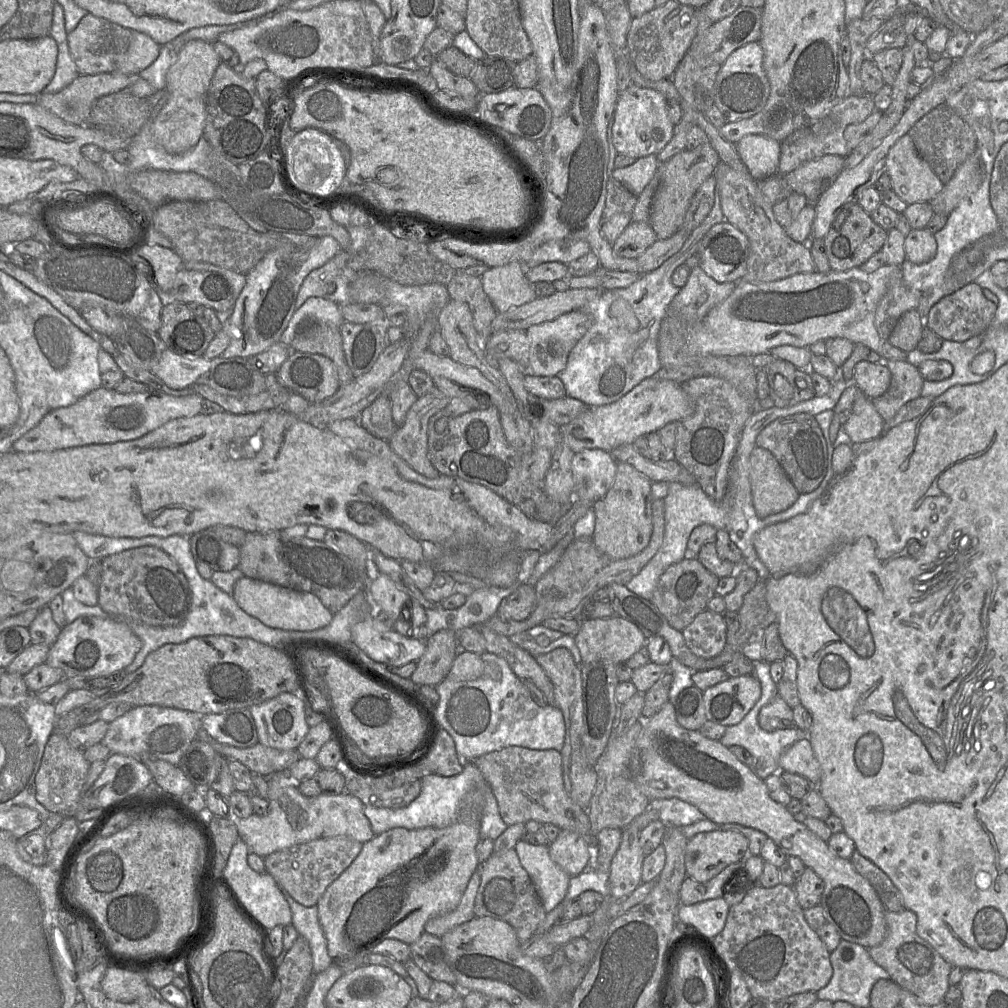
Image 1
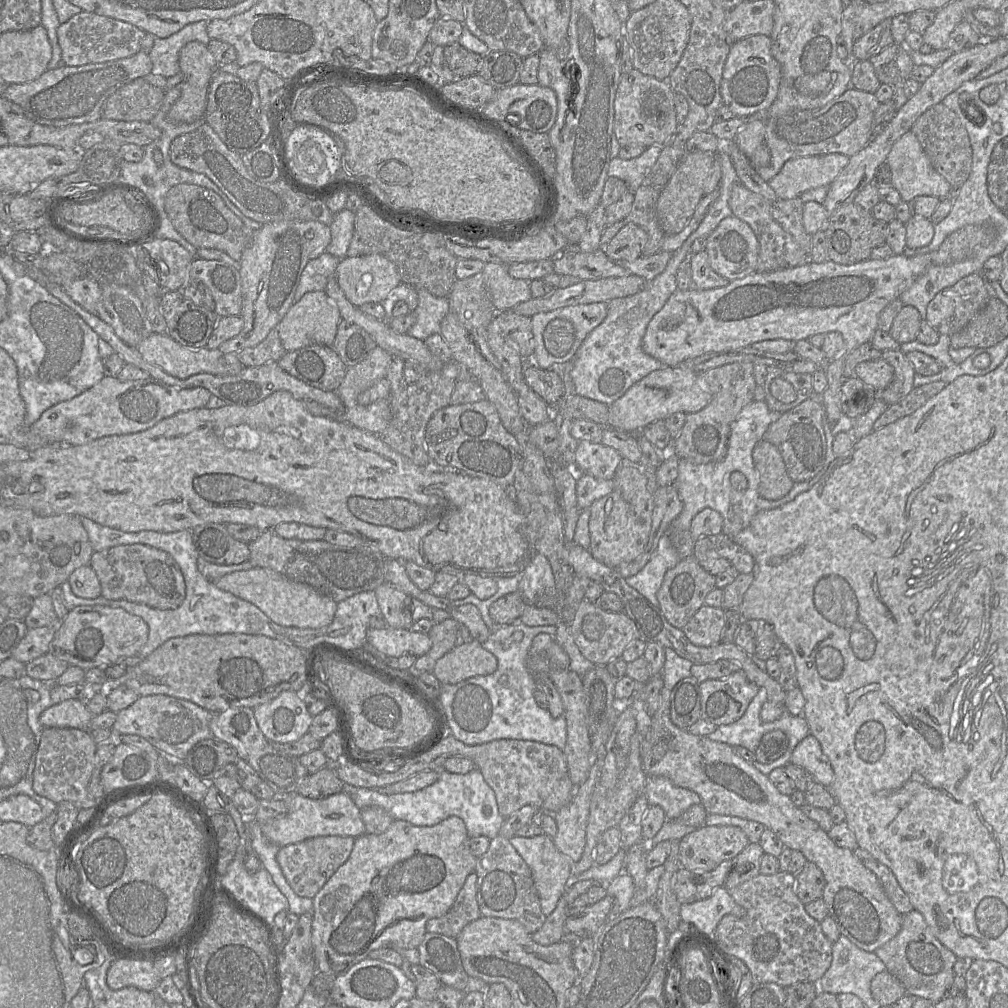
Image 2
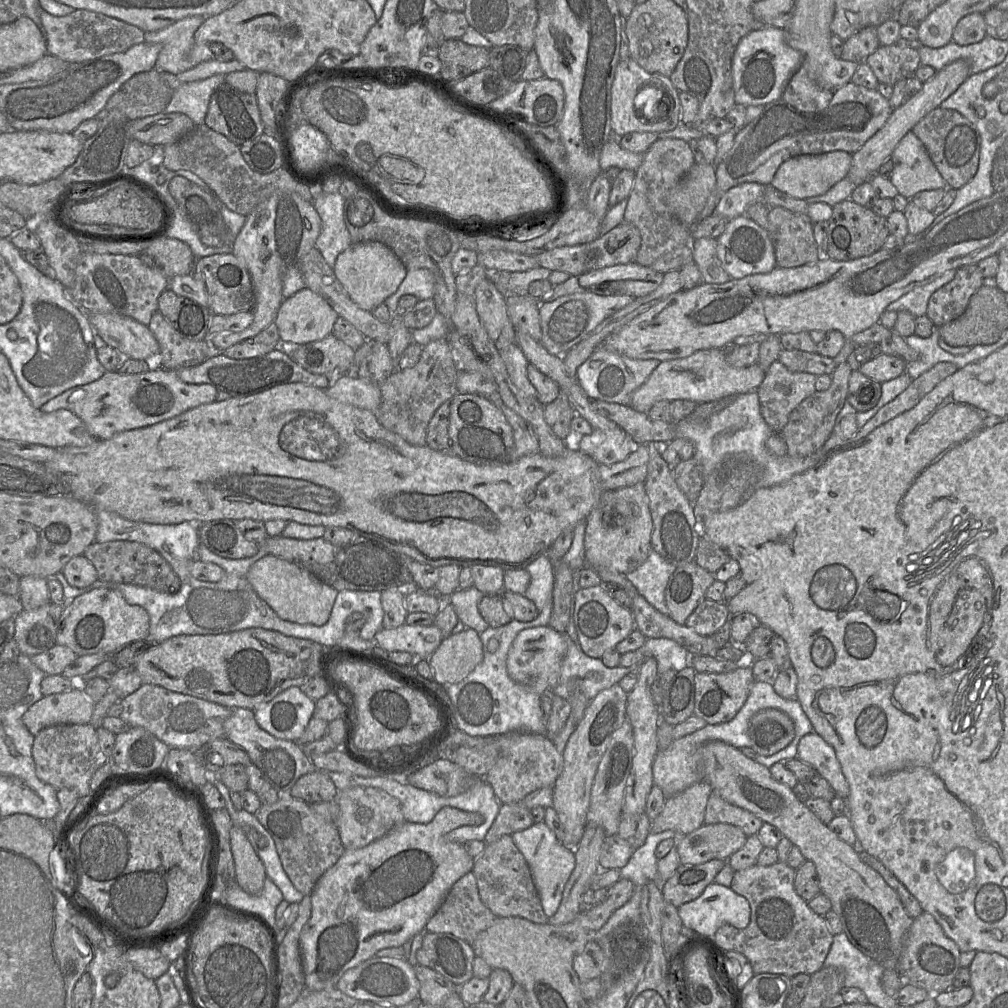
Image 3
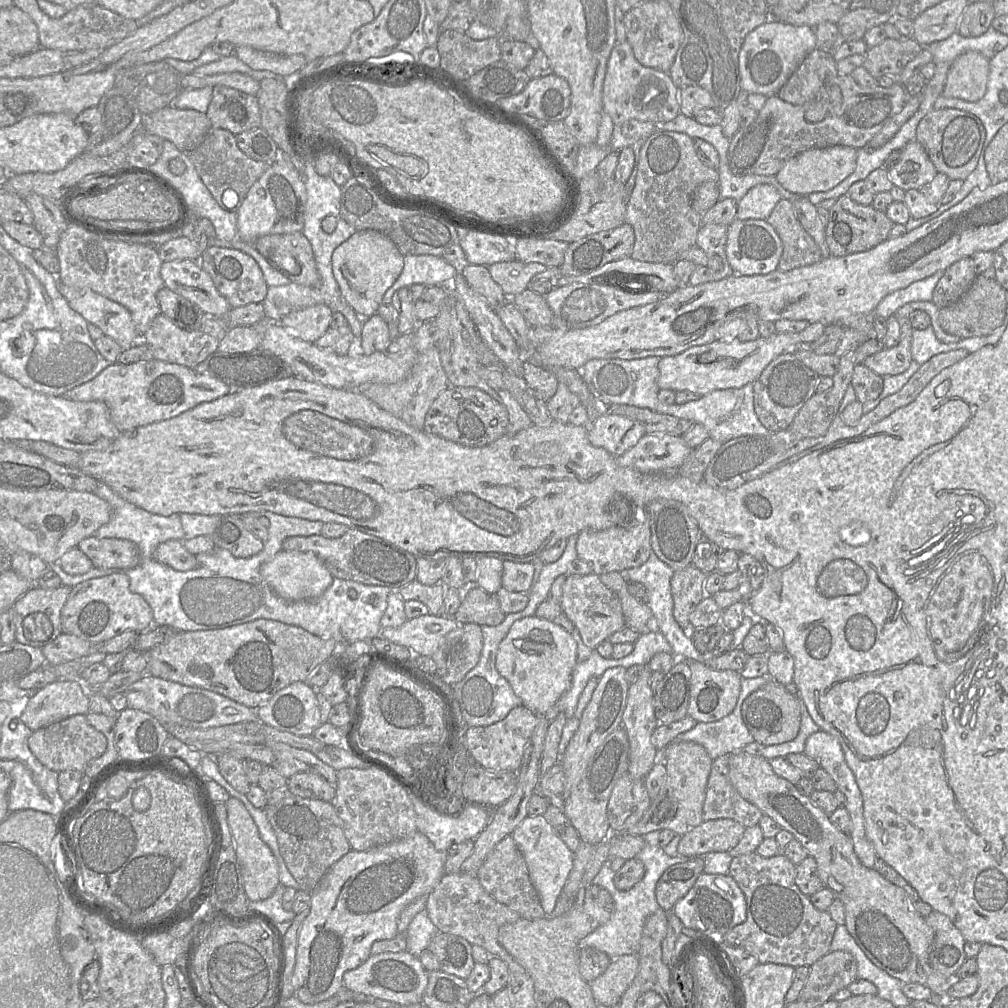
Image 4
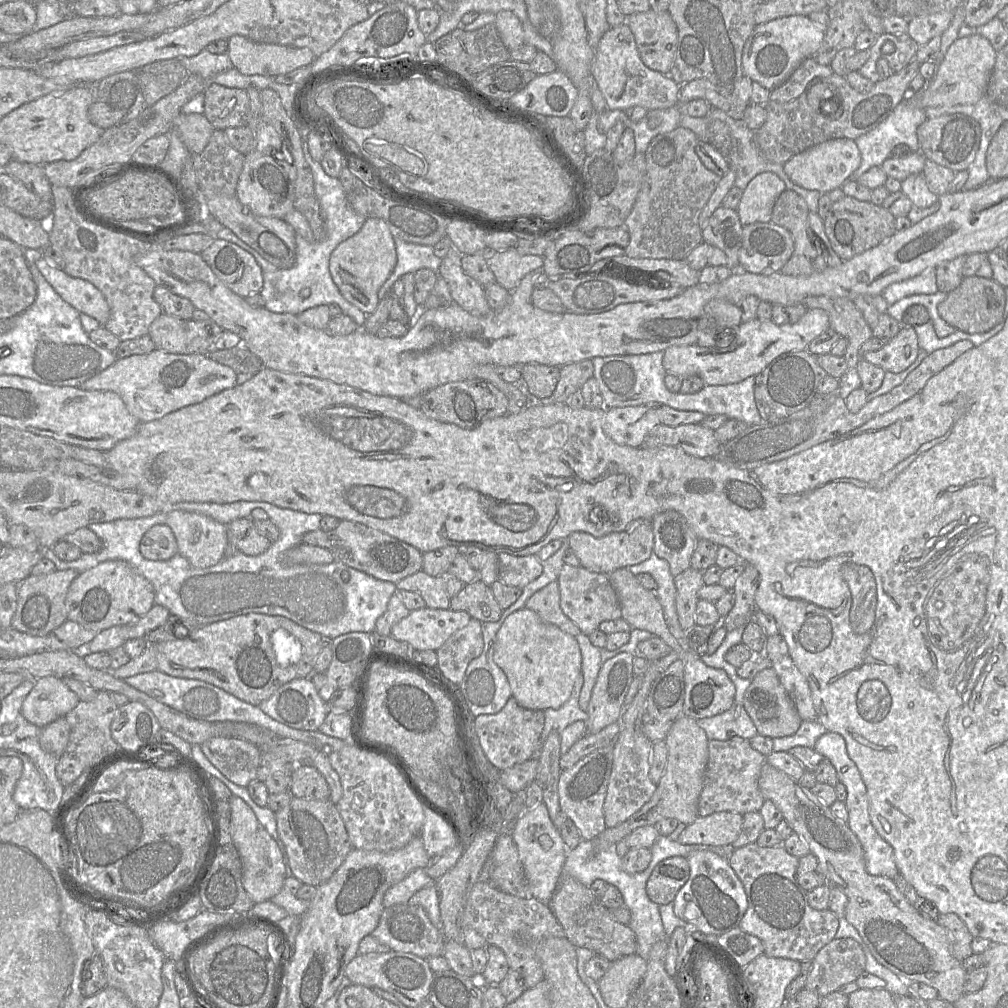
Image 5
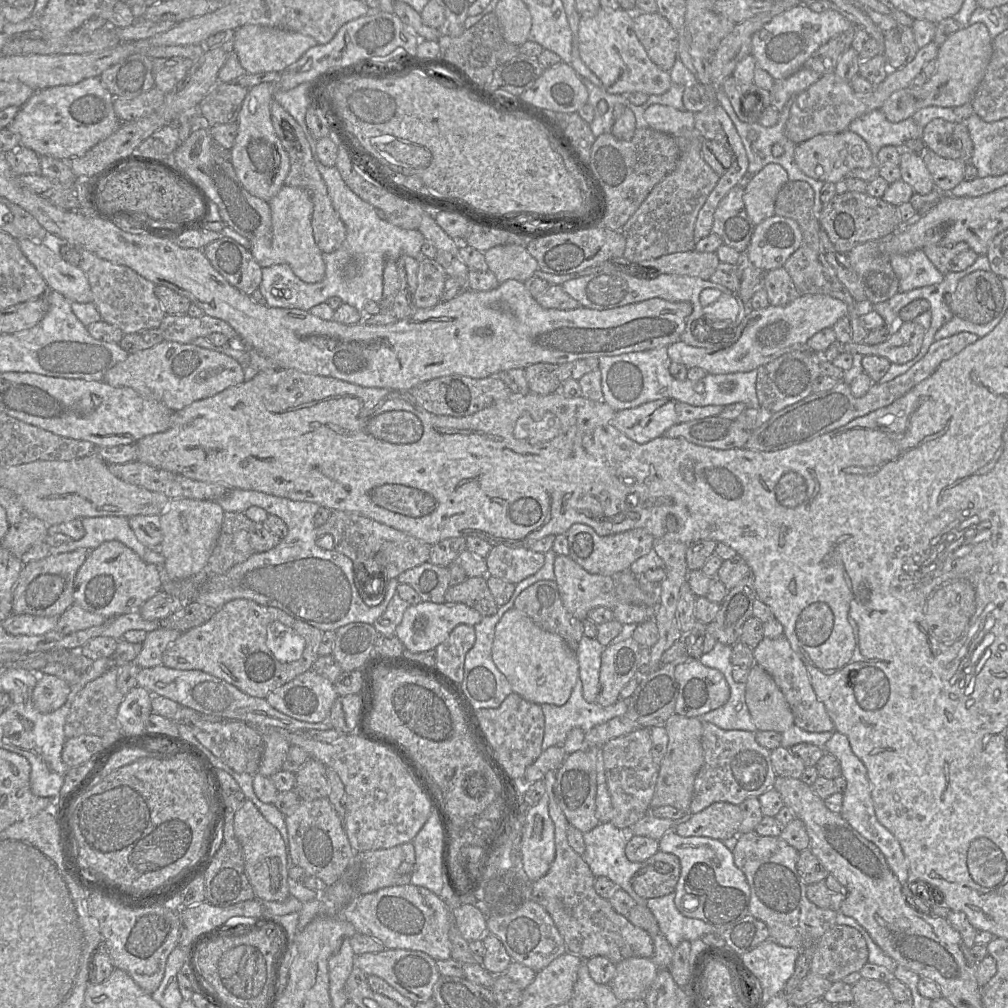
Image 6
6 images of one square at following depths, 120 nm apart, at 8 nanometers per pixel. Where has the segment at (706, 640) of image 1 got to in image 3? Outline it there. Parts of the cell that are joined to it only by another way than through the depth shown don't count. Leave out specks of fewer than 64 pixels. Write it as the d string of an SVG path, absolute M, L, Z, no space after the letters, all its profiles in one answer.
M705 599L688 617L685 625L702 636L712 636L730 618L725 601Z

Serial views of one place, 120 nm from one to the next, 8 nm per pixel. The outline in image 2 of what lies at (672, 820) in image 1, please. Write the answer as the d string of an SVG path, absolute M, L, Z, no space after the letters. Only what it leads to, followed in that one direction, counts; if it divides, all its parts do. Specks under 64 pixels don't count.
M646 775L645 795L649 805L660 806L669 821L677 819L692 805L701 803L697 793L676 786L663 776Z

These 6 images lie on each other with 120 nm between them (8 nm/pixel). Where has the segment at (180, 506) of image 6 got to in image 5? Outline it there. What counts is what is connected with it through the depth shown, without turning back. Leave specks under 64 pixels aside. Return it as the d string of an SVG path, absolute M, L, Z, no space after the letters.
M166 509L166 525L173 531L178 554L197 568L218 564L228 543L226 525L192 511Z

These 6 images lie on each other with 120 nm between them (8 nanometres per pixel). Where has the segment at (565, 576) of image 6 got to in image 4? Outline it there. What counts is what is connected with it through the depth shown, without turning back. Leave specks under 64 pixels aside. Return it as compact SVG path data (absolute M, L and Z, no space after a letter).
M594 573L588 575L567 574L561 600L564 613L578 629L583 643L593 650L626 625L619 598L602 583L599 576Z

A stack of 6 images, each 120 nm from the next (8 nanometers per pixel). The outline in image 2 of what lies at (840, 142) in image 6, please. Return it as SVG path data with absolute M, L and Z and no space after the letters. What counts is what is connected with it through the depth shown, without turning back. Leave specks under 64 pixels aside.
M839 153L790 159L768 184L778 199L794 199L808 190L829 186L849 159Z

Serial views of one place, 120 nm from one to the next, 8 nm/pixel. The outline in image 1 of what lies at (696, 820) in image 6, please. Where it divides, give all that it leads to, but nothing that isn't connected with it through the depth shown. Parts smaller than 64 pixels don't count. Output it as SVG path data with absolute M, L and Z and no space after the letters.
M716 830L698 833L688 839L685 849L687 876L707 882L728 865L742 862L749 855L749 840L742 833Z

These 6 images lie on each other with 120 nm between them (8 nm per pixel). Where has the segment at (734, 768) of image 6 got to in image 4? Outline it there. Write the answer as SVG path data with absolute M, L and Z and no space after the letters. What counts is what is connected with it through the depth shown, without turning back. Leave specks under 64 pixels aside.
M730 754L712 761L703 803L703 820L729 818L745 828L759 824L763 813L745 800L732 786L729 779Z

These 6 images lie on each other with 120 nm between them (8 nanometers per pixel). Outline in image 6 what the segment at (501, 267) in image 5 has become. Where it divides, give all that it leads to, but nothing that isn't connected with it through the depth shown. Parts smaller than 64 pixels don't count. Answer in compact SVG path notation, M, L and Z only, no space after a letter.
M503 244L484 252L489 270L501 284L507 280L525 282L539 269L537 260L520 244Z

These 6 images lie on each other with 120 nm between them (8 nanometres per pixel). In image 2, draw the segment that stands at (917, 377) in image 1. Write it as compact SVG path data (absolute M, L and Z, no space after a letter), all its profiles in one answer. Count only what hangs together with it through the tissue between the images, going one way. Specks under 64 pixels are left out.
M900 348L882 351L882 358L893 367L894 376L885 389L877 391L877 398L881 398L890 406L900 401L914 388L916 372Z

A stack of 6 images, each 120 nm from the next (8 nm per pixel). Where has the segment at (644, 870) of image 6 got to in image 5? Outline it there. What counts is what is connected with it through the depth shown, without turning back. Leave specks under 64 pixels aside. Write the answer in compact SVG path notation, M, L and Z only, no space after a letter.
M674 856L659 862L646 883L648 897L658 905L673 902L689 875L690 867L685 857Z

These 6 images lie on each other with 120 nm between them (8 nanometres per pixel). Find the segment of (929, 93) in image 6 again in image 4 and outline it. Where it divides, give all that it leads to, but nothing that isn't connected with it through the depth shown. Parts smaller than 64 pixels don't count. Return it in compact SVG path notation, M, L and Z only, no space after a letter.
M975 51L958 56L947 73L942 95L977 102L987 90L990 60Z

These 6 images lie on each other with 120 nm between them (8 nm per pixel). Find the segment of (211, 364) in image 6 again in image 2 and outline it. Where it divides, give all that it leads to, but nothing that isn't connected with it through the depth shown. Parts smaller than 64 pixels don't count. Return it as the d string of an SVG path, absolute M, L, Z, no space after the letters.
M104 376L78 396L45 410L29 429L46 445L77 446L105 436L144 431L179 412L205 407L211 395L203 387L178 388L152 378L121 382L117 377Z

